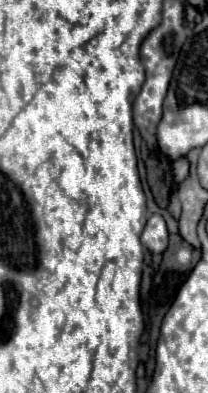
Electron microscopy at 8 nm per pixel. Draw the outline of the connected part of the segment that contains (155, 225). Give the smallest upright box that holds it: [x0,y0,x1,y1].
[142,215,168,253]

